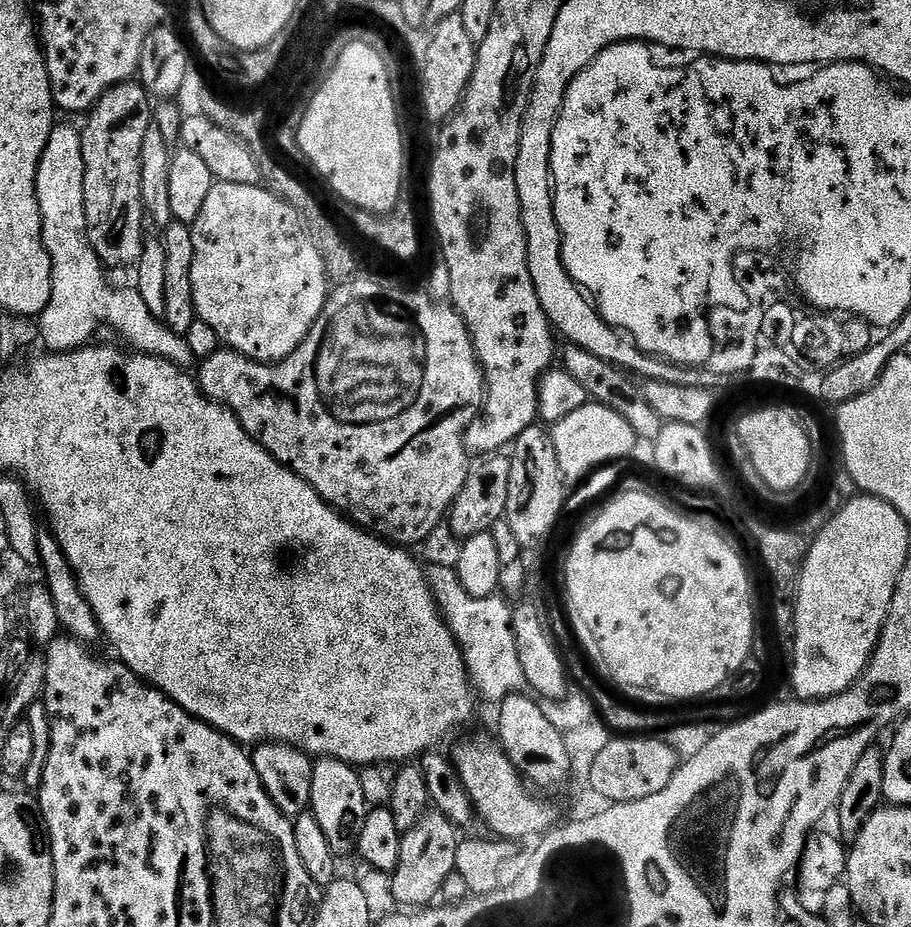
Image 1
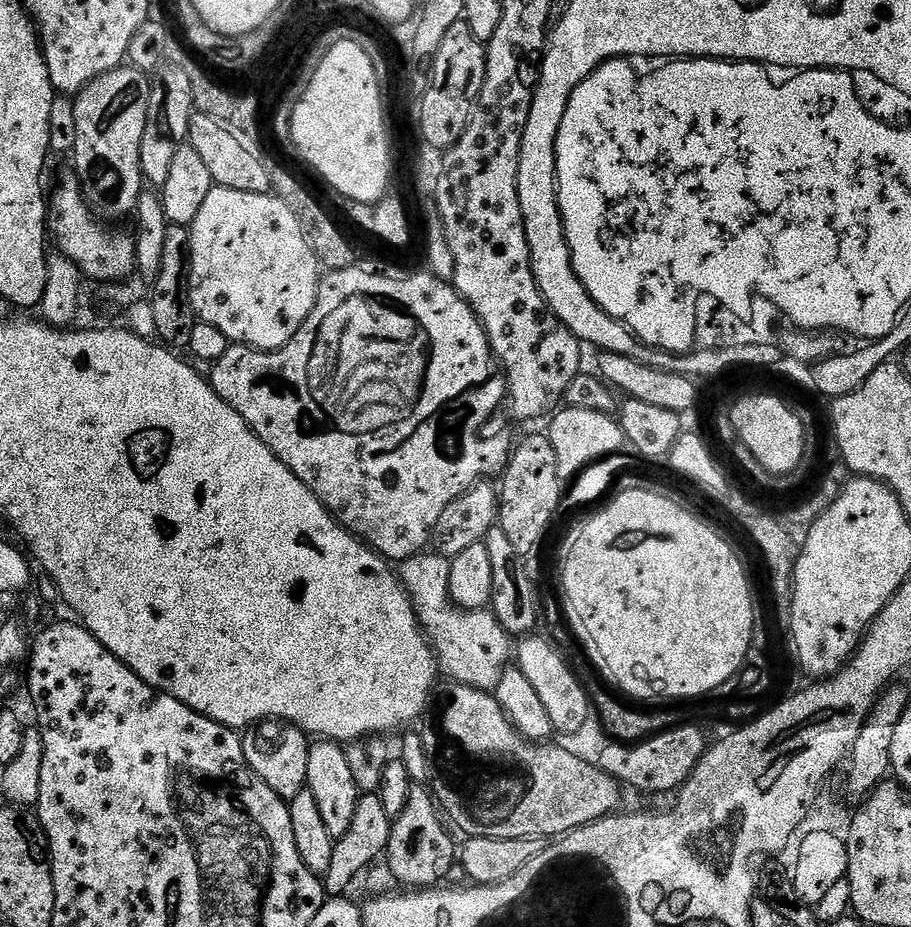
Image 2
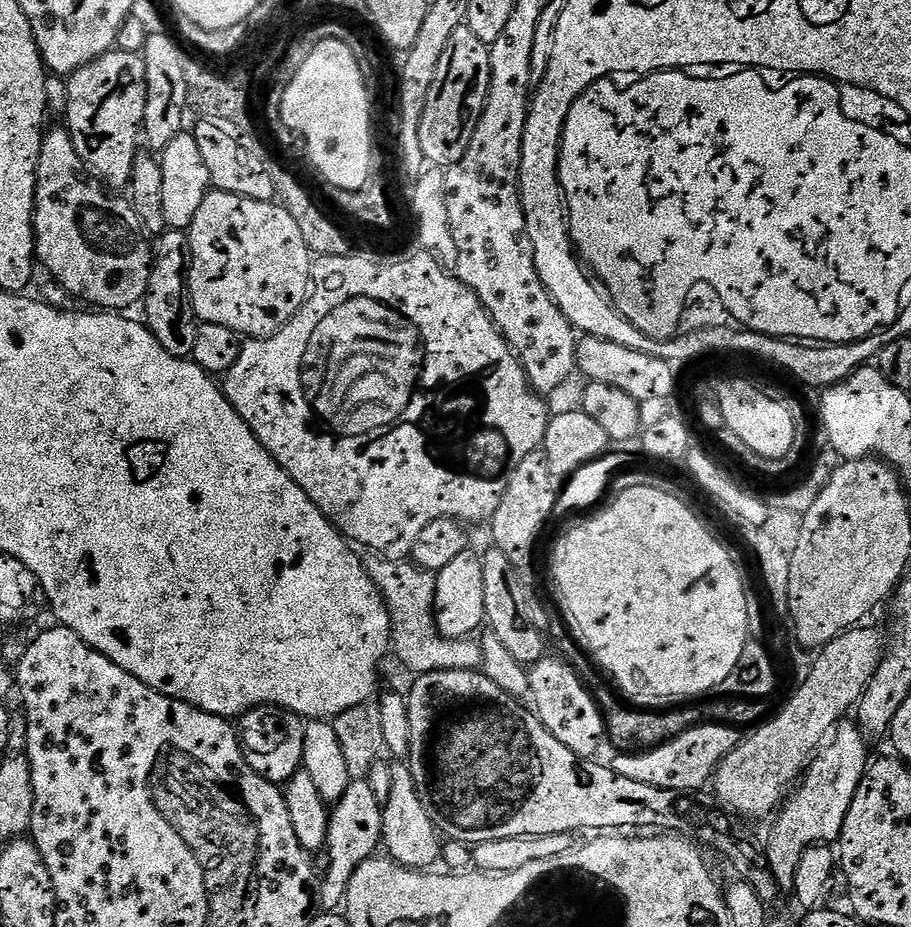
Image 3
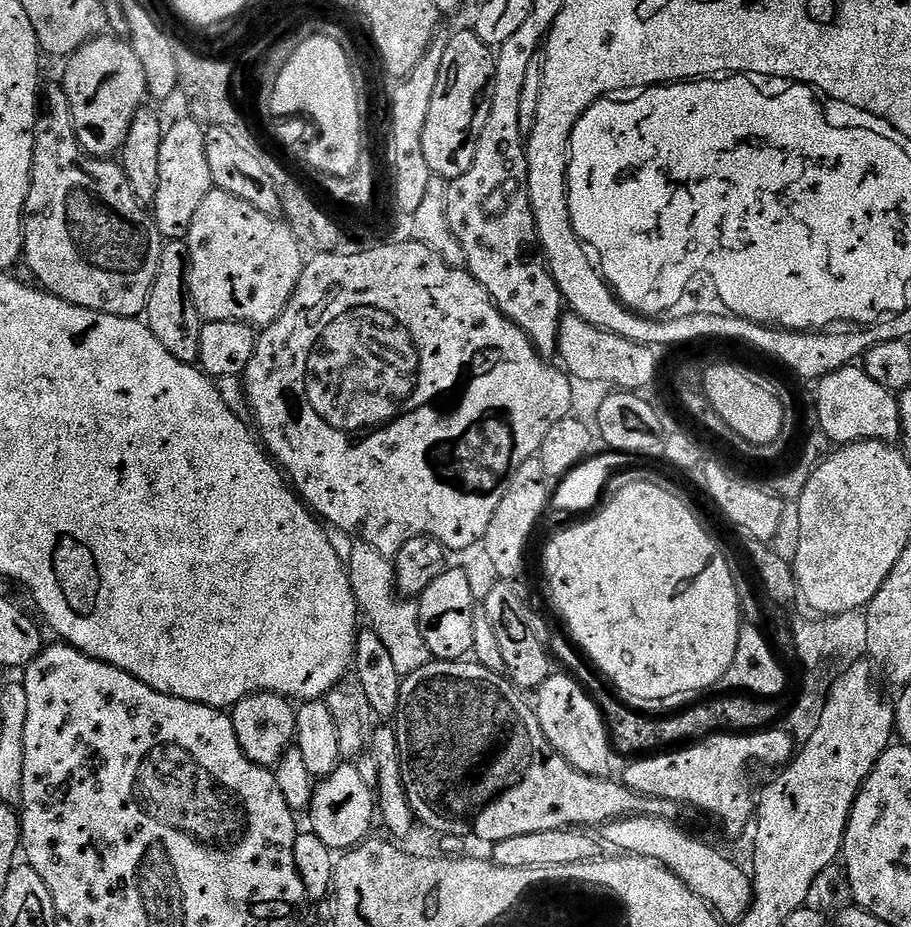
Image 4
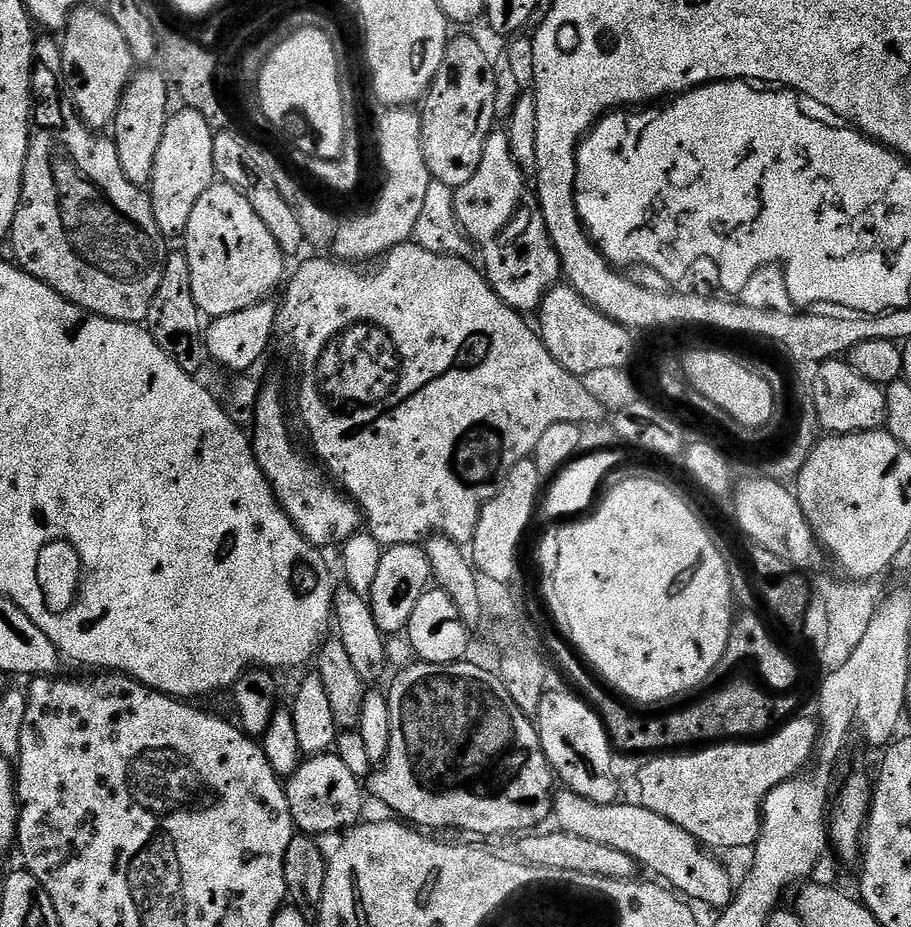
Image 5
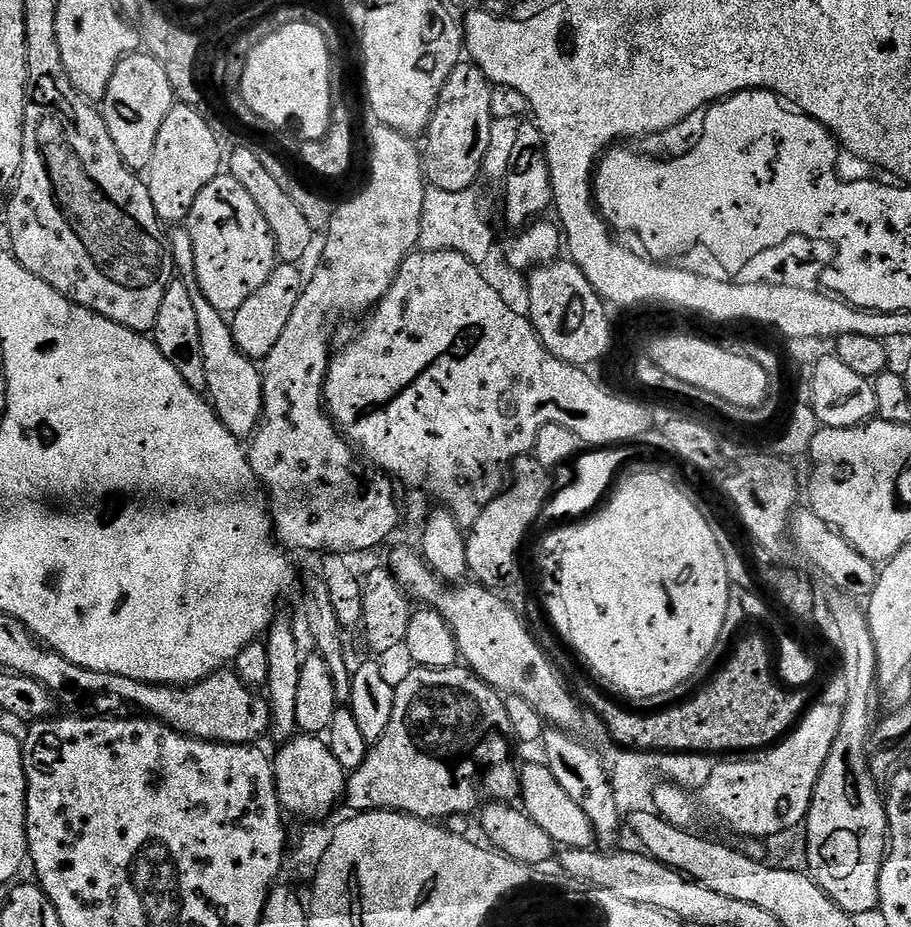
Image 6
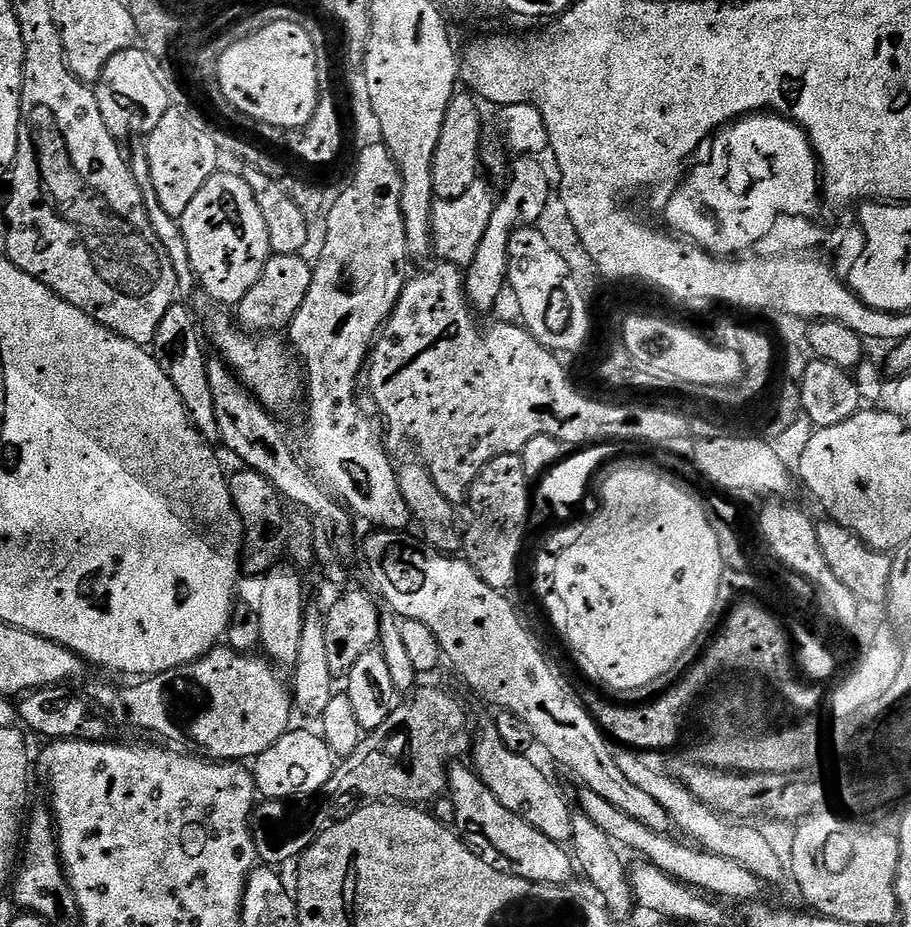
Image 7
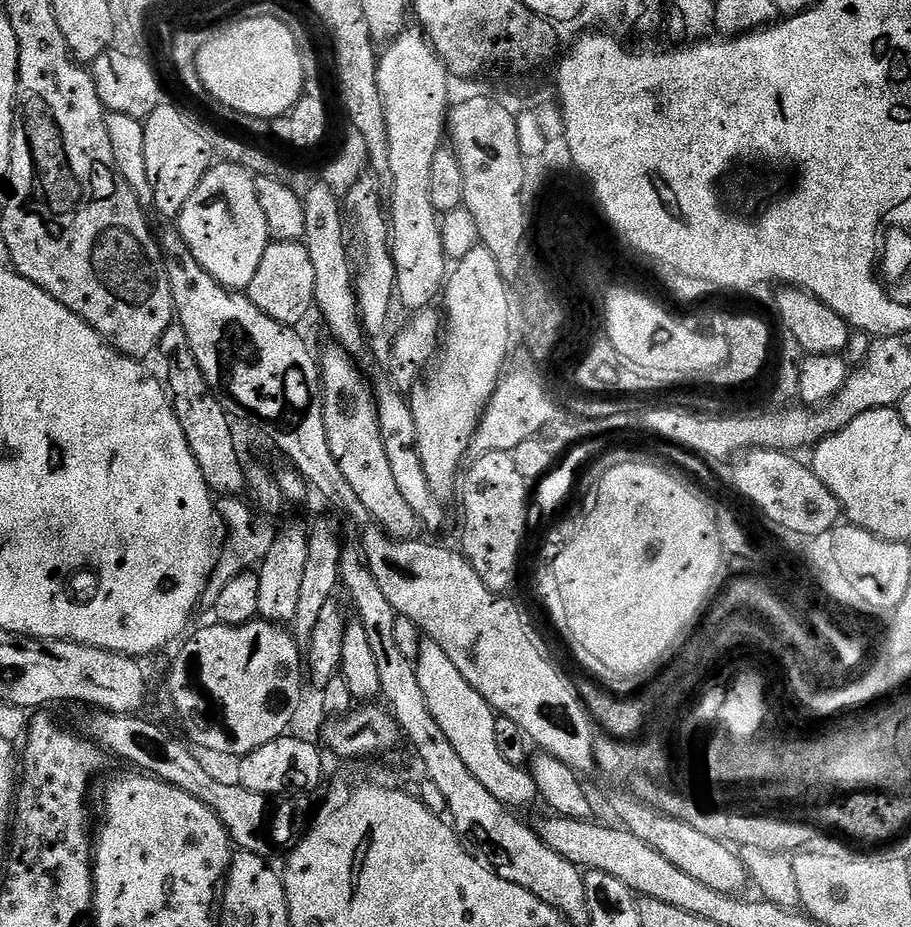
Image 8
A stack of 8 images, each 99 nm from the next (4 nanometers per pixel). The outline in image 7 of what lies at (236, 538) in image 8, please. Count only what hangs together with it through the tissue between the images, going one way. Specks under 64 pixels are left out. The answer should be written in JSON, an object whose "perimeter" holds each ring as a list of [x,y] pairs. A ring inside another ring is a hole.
{"perimeter":[[[239,469],[240,472],[229,477],[231,498],[245,526],[244,555],[242,570],[248,577],[263,577],[275,567],[285,555],[286,537],[280,528],[284,522],[284,502],[276,488],[268,480],[252,469]],[[283,506],[283,508],[282,508]],[[281,558],[281,560],[279,560]]]}

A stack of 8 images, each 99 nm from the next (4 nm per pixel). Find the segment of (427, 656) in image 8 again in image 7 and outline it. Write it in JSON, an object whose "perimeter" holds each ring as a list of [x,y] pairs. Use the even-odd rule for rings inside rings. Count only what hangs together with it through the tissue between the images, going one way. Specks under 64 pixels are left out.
{"perimeter":[[[495,723],[484,724],[474,736],[474,743],[470,749],[473,767],[486,786],[496,798],[510,810],[510,814],[518,814],[534,830],[542,830],[546,838],[554,842],[567,845],[572,839],[573,813],[568,812],[568,800],[556,789],[556,784],[532,761],[528,756],[510,754],[502,738],[498,738],[498,730]]]}

